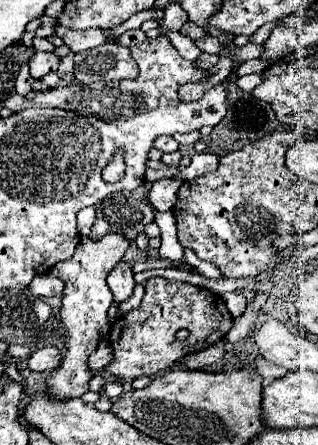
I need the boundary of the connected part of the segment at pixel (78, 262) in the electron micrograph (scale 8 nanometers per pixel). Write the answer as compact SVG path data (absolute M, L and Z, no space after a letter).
M119 234L103 236L103 240L91 240L87 236L87 238L81 238L81 242L75 248L75 254L69 260L57 262L51 268L51 274L65 282L65 292L61 300L63 302L61 320L67 328L67 354L61 368L57 368L47 380L49 394L57 398L75 398L89 390L91 370L87 366L87 358L97 348L97 334L101 330L109 330L109 324L111 324L107 318L107 310L113 302L113 296L105 278L111 272L111 268L123 258L129 244L131 242Z

